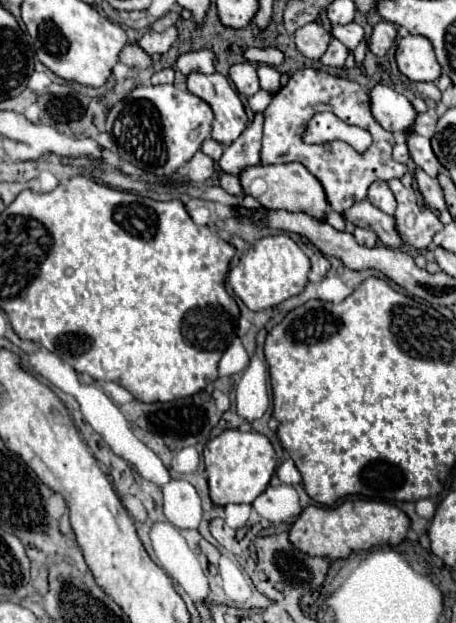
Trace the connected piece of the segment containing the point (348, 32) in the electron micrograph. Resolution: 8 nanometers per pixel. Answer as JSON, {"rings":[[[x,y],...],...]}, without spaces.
{"rings":[[[357,23],[347,25],[331,25],[333,39],[339,39],[343,45],[347,45],[351,51],[357,47],[357,43],[363,39],[363,27]]]}

